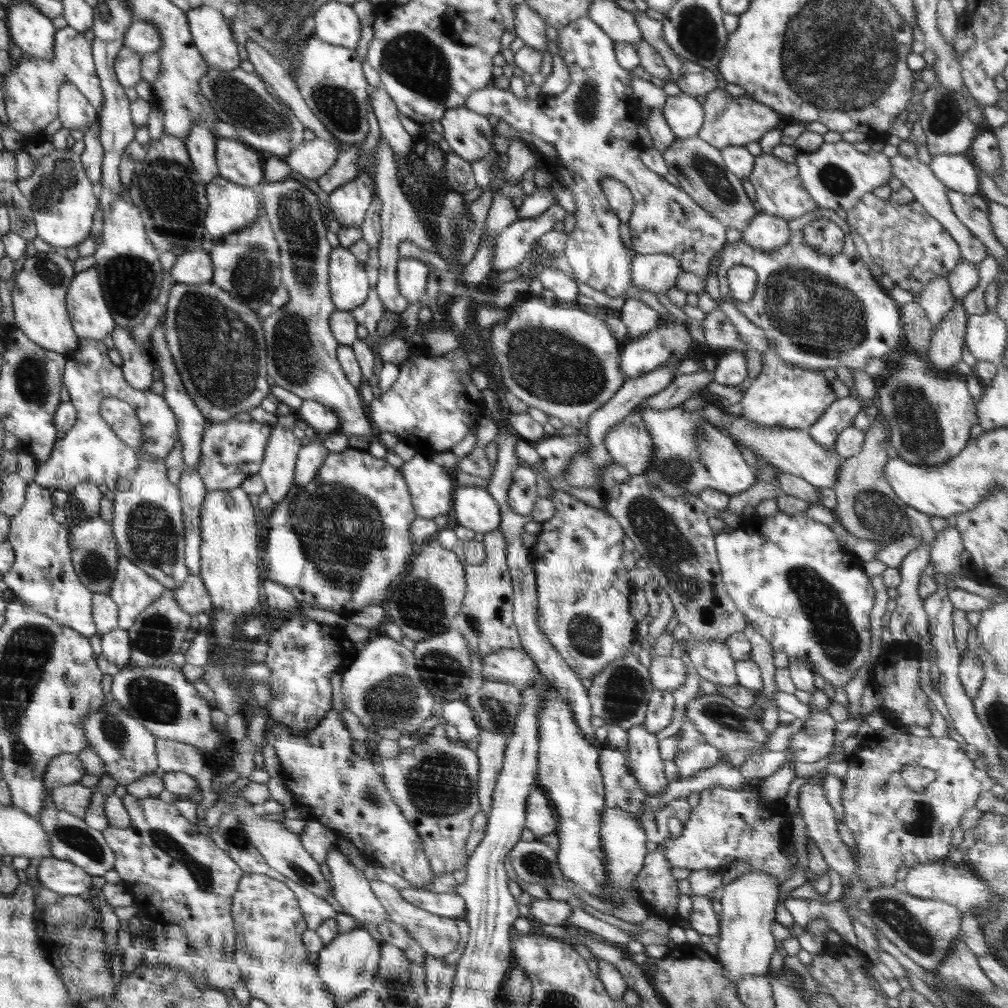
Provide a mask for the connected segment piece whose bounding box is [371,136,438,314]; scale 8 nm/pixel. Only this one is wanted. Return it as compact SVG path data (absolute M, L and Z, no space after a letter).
M380 136L377 146L376 154L374 154L371 162L374 168L376 168L374 170L374 172L376 172L376 176L374 176L375 189L377 197L382 201L382 209L381 237L379 247L377 248L379 254L379 277L377 284L374 286L374 290L380 297L386 311L400 314L409 304L408 300L400 294L397 279L397 264L401 259L399 253L400 242L410 240L410 242L414 242L414 244L417 244L419 247L425 248L437 255L438 252L436 251L436 247L434 247L430 235L428 235L428 230L419 220L416 210L414 210L413 205L408 201L406 194L404 194L401 181L396 177L398 163L394 162L394 152L390 149L390 146L384 141L384 137L382 136Z

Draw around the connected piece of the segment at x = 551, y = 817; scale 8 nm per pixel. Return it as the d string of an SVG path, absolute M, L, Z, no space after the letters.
M533 787L526 801L525 827L538 840L557 830L557 819L550 798L540 787Z

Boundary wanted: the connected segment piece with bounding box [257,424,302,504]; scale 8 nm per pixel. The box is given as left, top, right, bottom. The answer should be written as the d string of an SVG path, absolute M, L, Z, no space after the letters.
M279 424L271 427L261 469L257 473L264 481L266 494L275 504L285 497L293 485L295 462L301 446L292 428Z

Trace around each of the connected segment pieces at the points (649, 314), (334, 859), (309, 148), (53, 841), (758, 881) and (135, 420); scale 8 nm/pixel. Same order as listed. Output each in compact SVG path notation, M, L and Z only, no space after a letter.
M628 298L624 301L619 315L627 326L628 334L632 339L637 339L654 330L661 321L658 311L640 299L634 298Z
M335 844L327 854L325 863L330 868L332 894L342 905L344 913L353 916L359 924L378 925L389 920L389 914L376 898L371 882L340 851L338 845Z
M314 138L310 142L304 141L283 161L298 174L316 181L330 170L338 154L338 146L334 142Z
M50 796L45 799L45 806L41 810L38 820L45 827L46 834L49 835L49 842L53 851L52 857L68 860L68 862L83 868L91 876L104 876L106 872L115 868L113 850L105 842L101 832L90 828L83 819L60 810Z
M748 871L733 882L723 885L721 898L722 913L719 914L720 942L717 944L718 961L723 964L723 977L737 988L737 982L744 977L768 975L770 958L776 950L770 931L776 920L776 904L783 899L778 894L780 883L768 873Z
M110 397L101 402L101 415L116 432L118 438L123 439L130 447L137 450L144 437L144 427L137 411L129 402Z

